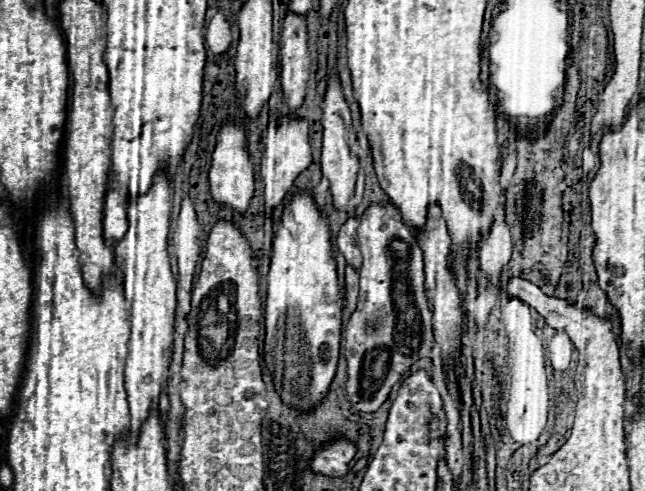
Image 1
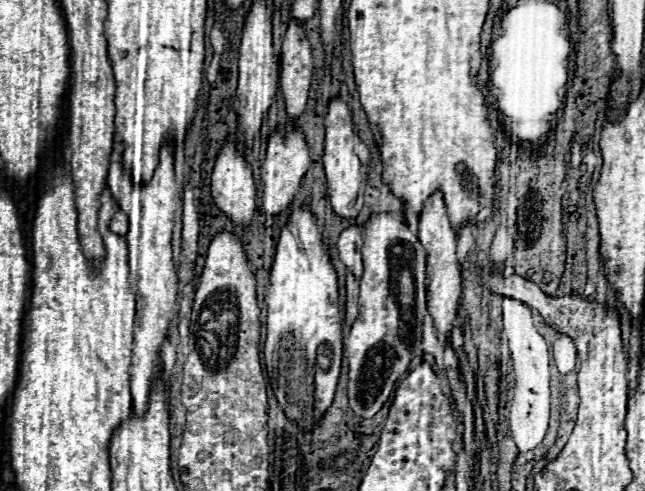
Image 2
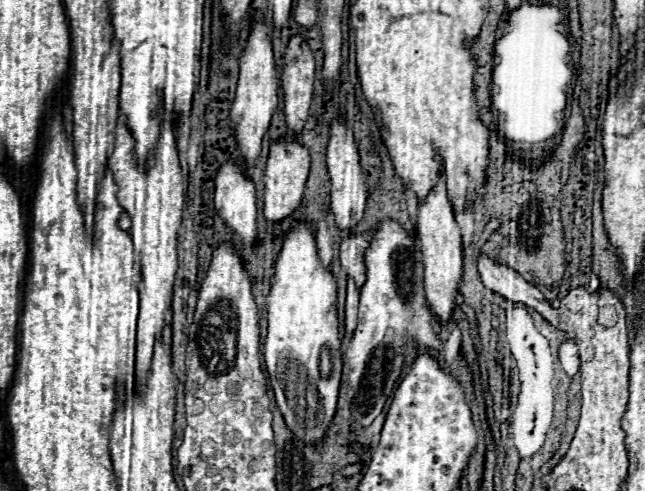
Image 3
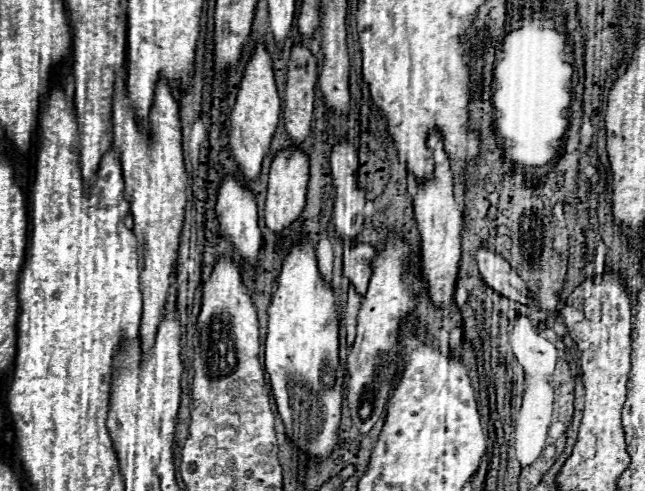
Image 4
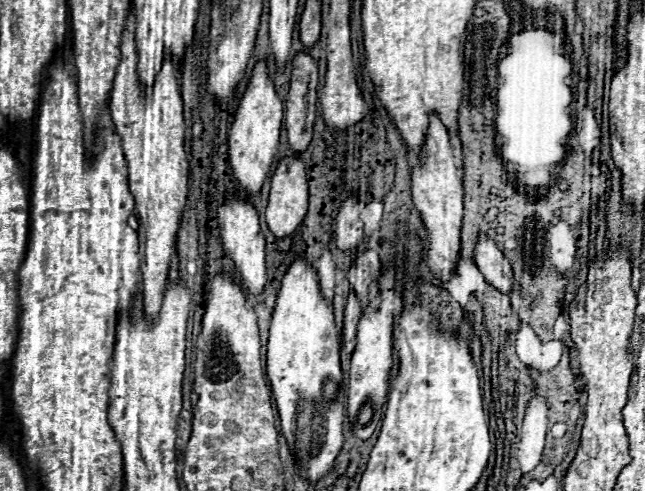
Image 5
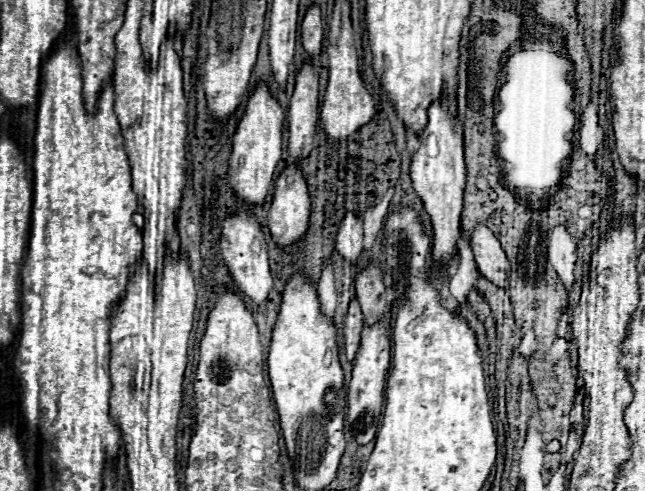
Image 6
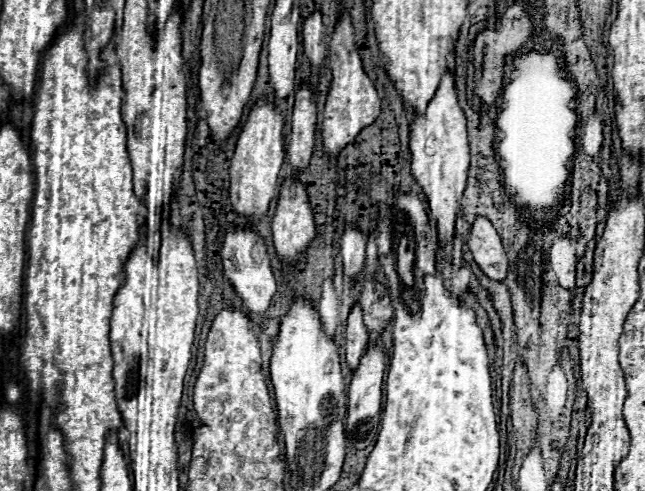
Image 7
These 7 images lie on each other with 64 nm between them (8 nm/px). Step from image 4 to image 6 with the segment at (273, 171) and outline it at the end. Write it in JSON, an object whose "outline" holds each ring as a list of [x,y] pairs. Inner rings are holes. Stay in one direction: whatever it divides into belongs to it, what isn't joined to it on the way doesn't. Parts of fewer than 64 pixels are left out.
{"outline":[[[290,164],[276,180],[268,228],[280,248],[300,242],[310,226],[310,198],[300,166]]]}

